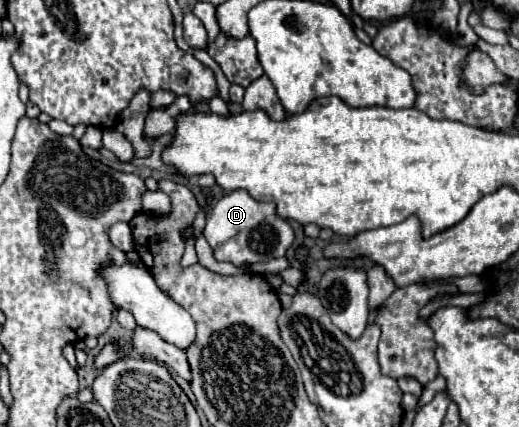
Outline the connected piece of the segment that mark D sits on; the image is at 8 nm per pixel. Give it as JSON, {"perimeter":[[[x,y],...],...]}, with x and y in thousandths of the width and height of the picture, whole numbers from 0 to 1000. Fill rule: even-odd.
{"perimeter":[[[476,447],[437,452],[399,499],[399,532],[391,541],[418,611],[441,611],[449,621],[503,616],[530,602],[545,602],[565,569],[561,527],[530,494],[530,475],[503,475]],[[484,550],[484,564],[480,564]]]}

